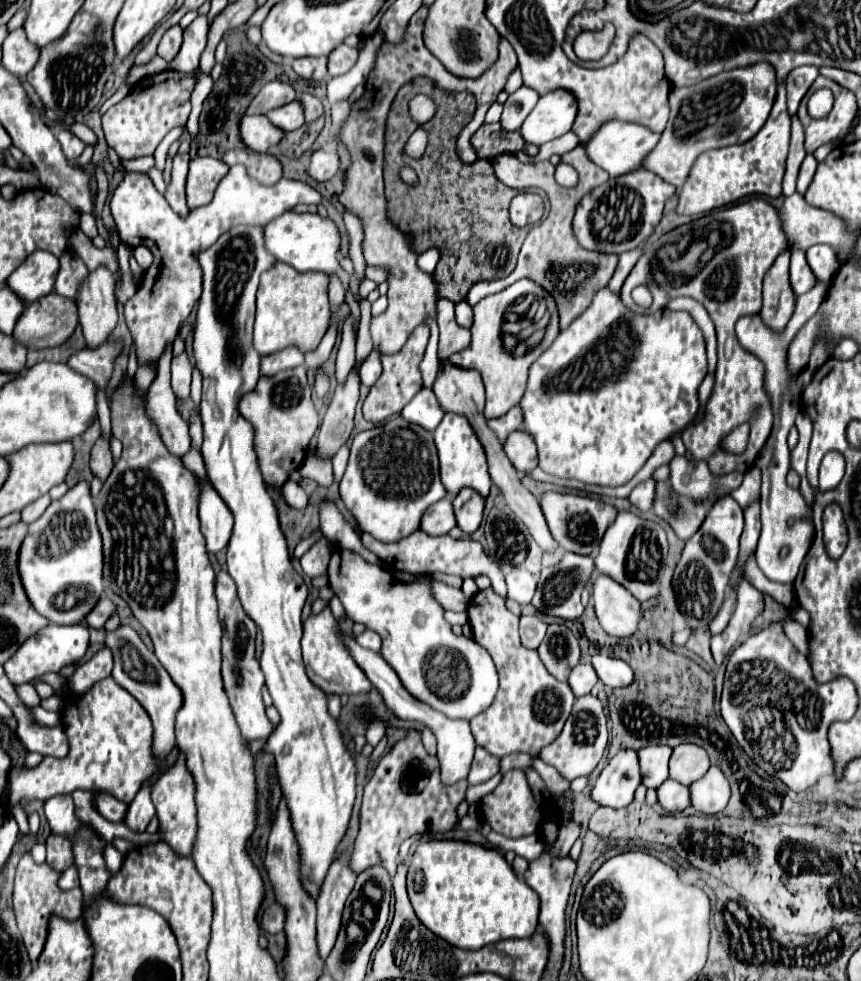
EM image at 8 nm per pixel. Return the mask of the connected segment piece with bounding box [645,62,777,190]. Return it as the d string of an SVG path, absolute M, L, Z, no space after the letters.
M761 62L755 66L721 72L699 82L697 86L673 88L669 98L669 124L655 150L647 156L645 168L679 190L699 154L731 144L745 144L763 128L775 100L775 86L775 68L767 62Z

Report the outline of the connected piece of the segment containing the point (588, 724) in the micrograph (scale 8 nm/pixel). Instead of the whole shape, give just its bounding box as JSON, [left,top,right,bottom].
[539,694,607,780]

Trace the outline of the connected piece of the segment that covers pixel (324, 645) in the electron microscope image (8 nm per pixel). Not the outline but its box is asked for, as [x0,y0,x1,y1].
[303,608,371,694]

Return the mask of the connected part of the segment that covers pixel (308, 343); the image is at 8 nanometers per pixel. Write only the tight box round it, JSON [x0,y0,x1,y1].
[253,262,329,356]

